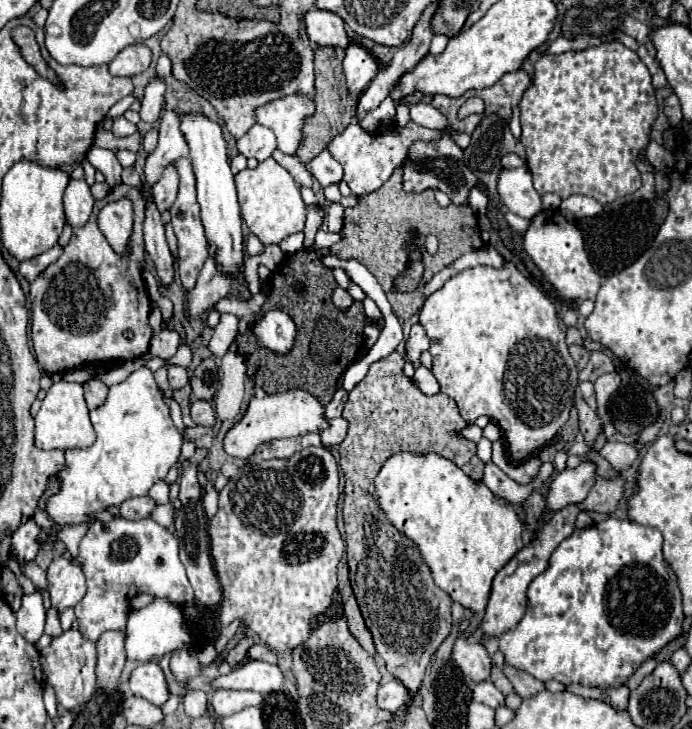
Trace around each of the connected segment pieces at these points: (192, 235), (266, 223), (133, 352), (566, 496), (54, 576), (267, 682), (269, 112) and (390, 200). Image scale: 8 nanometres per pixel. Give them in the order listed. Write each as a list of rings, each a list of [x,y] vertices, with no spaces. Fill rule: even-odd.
[[[180,158],[174,162],[178,174],[180,174],[180,190],[178,196],[170,208],[170,216],[172,216],[172,226],[174,226],[174,234],[178,238],[178,272],[180,272],[180,280],[184,284],[186,290],[192,290],[198,278],[200,268],[204,266],[206,258],[208,258],[208,242],[204,236],[204,226],[200,220],[200,206],[196,200],[196,182],[194,182],[194,172],[192,172],[192,164],[188,158]],[[196,254],[200,254],[200,258],[196,258]]]
[[[274,158],[258,164],[258,168],[242,170],[236,174],[238,200],[242,206],[242,220],[248,230],[260,238],[262,244],[278,244],[290,234],[302,232],[306,222],[306,204],[300,196],[300,186]]]
[[[120,184],[110,190],[102,200],[94,202],[90,220],[72,230],[70,242],[64,246],[62,256],[50,264],[32,284],[32,344],[38,364],[48,374],[68,372],[80,364],[108,362],[108,360],[134,360],[148,352],[152,328],[148,324],[150,298],[142,280],[144,258],[144,200],[136,188]],[[128,196],[134,206],[132,246],[124,256],[112,252],[108,240],[100,232],[96,218],[108,202]]]
[[[584,460],[576,468],[566,468],[550,482],[550,492],[546,496],[548,510],[560,510],[568,504],[580,504],[592,484],[596,482],[596,464],[590,460]]]
[[[54,556],[48,568],[48,594],[58,614],[76,606],[86,594],[86,578],[82,568],[62,556]]]
[[[246,660],[244,664],[236,666],[228,676],[218,676],[214,680],[216,688],[230,688],[230,690],[254,690],[260,694],[276,692],[284,684],[284,674],[276,664],[268,662],[254,662]]]
[[[296,92],[256,108],[256,122],[276,134],[280,152],[294,156],[302,140],[304,122],[312,114],[314,100]]]
[[[398,166],[392,172],[392,176],[388,178],[388,182],[382,188],[378,188],[376,192],[358,196],[358,204],[354,208],[346,208],[344,216],[348,216],[348,224],[352,224],[352,228],[348,230],[342,226],[342,230],[340,230],[342,240],[332,244],[330,252],[342,260],[362,262],[382,284],[384,294],[388,296],[388,302],[392,304],[394,314],[398,318],[410,318],[422,308],[422,304],[426,300],[424,286],[436,272],[440,272],[444,266],[448,266],[462,254],[474,252],[484,246],[484,242],[480,238],[480,230],[478,230],[478,218],[468,204],[460,204],[460,206],[450,204],[448,208],[442,208],[434,198],[434,190],[424,190],[420,194],[404,192],[402,166]],[[410,228],[416,228],[420,232],[420,236],[434,234],[438,238],[438,252],[436,254],[424,252],[424,276],[422,276],[420,286],[414,292],[394,292],[394,290],[388,290],[388,288],[392,288],[394,276],[404,272],[404,268],[408,266],[406,242],[408,242]]]

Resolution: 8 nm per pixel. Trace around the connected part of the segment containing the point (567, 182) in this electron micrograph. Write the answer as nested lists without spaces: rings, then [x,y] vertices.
[[[606,40],[600,46],[592,46],[580,52],[564,52],[564,54],[546,54],[542,56],[536,66],[534,66],[534,78],[532,78],[532,86],[524,92],[522,100],[520,100],[520,122],[522,122],[522,146],[526,148],[526,164],[528,170],[534,176],[534,188],[538,194],[546,194],[546,192],[554,192],[560,198],[568,198],[572,194],[586,194],[590,198],[596,198],[600,204],[608,204],[620,196],[632,194],[640,188],[640,172],[634,166],[634,160],[638,158],[638,154],[646,152],[646,144],[650,140],[650,126],[656,120],[658,114],[658,106],[656,106],[656,98],[654,98],[654,86],[652,86],[652,78],[648,68],[644,66],[644,62],[638,58],[638,54],[630,48],[626,48],[622,42],[618,40]]]

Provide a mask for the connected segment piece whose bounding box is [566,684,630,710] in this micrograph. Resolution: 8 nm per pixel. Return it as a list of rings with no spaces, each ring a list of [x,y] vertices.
[[[570,684],[566,690],[574,692],[578,696],[584,696],[584,698],[602,700],[602,702],[610,704],[616,710],[626,710],[628,708],[628,694],[630,694],[628,686],[620,686],[620,688],[584,688],[580,684]]]

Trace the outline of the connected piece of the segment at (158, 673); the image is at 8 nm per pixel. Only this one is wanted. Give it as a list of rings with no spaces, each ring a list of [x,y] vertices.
[[[144,662],[130,674],[130,690],[156,706],[162,706],[170,696],[164,672],[156,662]]]

